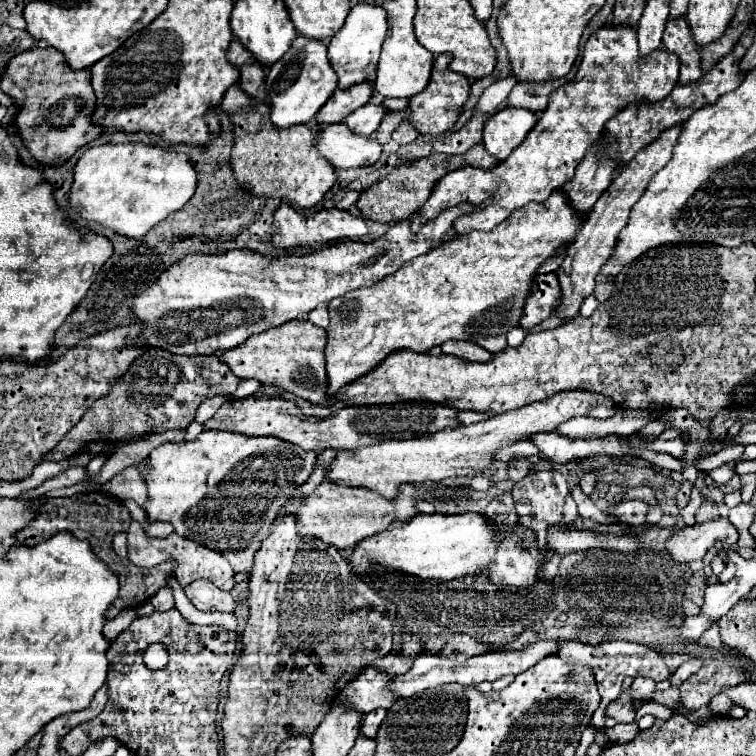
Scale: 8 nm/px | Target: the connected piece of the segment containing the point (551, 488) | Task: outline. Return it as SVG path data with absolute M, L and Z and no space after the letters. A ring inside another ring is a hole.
M535 472L535 474L527 474L523 480L515 482L511 488L511 494L515 500L517 524L523 528L529 528L535 534L539 552L545 552L547 550L547 530L551 526L563 522L563 504L569 494L567 480L559 472Z

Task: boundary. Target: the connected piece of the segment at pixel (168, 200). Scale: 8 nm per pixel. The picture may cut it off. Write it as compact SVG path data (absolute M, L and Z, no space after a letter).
M143 142L101 144L89 148L75 166L71 206L87 222L97 222L119 234L141 238L171 212L183 208L197 188L197 172L183 152L163 150Z

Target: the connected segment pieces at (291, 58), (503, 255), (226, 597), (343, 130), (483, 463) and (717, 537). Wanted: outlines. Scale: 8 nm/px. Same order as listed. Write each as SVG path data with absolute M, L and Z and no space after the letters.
M297 34L291 42L291 48L283 58L279 58L267 72L267 100L273 106L271 122L279 128L289 128L295 124L307 124L315 118L319 108L331 98L337 90L337 74L327 58L327 44L321 40L305 38Z
M559 190L555 194L551 194L551 198L547 198L547 202L531 202L529 206L523 206L523 208L517 208L505 222L501 222L497 228L493 228L491 232L471 232L467 236L459 236L459 238L453 238L453 240L447 240L443 242L441 246L429 250L427 254L407 262L407 266L399 268L395 274L383 278L383 282L377 282L375 286L371 288L359 288L355 292L347 292L345 296L339 296L335 300L329 302L329 328L327 328L327 348L325 348L325 356L327 356L327 382L329 382L329 388L327 388L327 394L329 396L335 396L339 392L341 386L349 384L349 382L355 382L359 380L361 376L369 374L375 366L379 366L389 354L397 352L397 350L413 350L413 352L429 352L433 346L441 346L443 342L447 340L467 340L467 342L475 342L477 346L489 350L489 352L499 352L507 346L505 342L505 334L509 332L509 328L515 328L519 324L519 318L523 314L523 302L529 294L529 288L531 288L531 278L535 276L535 270L551 256L555 254L561 246L569 246L573 240L575 240L575 234L577 230L581 230L583 226L583 218L579 214L575 214L575 210L569 208L569 202L565 202L565 194L561 194Z
M195 580L193 584L185 586L183 588L187 598L193 602L193 606L197 610L203 610L203 612L213 612L213 610L219 610L219 612L233 612L237 602L233 600L233 596L229 592L223 592L219 590L213 582L207 582L207 580Z
M329 124L317 136L317 150L329 158L337 170L371 166L379 160L383 146L377 138L357 136L347 124Z
M563 392L555 394L547 400L527 404L513 412L495 414L485 422L471 426L455 426L445 428L429 436L409 438L409 440L387 440L381 444L365 446L359 450L339 450L335 460L327 466L325 480L345 486L359 486L373 492L383 494L387 500L395 500L399 494L397 488L405 482L439 482L443 478L457 476L475 476L481 474L489 464L493 464L491 454L503 446L511 446L523 438L529 438L537 432L551 432L559 424L567 422L573 416L593 416L593 418L609 418L617 412L613 400L601 394L587 392Z
M723 518L707 520L695 526L685 526L665 542L665 550L675 562L691 562L705 556L707 548L721 542L733 546L739 538L737 528Z

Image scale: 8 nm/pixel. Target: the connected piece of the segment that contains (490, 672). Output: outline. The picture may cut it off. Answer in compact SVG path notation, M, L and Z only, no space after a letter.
M537 640L535 644L529 644L521 650L501 650L501 652L485 652L485 654L479 654L479 656L473 656L465 662L453 662L453 660L447 660L447 658L441 658L441 656L427 656L427 654L421 654L413 668L401 676L395 676L395 680L391 682L393 686L393 692L397 698L407 698L407 696L413 696L415 692L419 690L427 690L427 688L435 688L435 686L443 686L443 684L451 684L451 682L457 682L461 686L477 686L479 682L483 680L497 680L501 676L507 676L507 674L521 674L525 672L527 668L535 666L539 660L551 656L551 654L559 654L559 642L557 640Z

